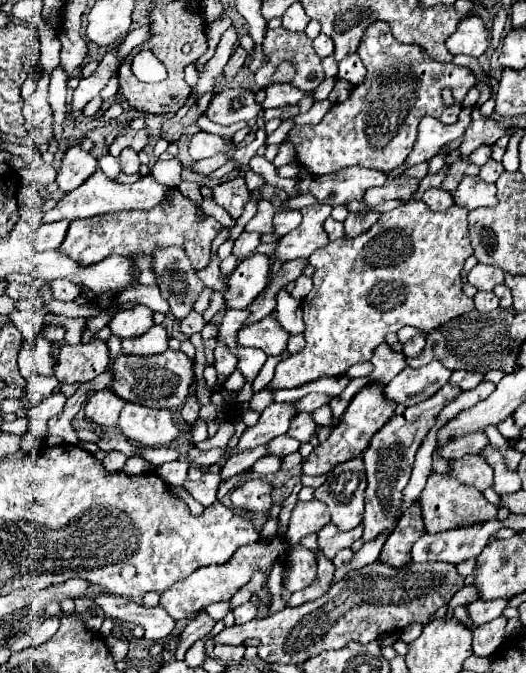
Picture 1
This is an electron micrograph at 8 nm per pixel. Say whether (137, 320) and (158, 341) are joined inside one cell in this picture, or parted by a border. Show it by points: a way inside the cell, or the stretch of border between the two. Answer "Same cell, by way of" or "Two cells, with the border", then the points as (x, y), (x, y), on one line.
Two cells, with the border (123, 340), (142, 335), (142, 333), (146, 333), (155, 324)

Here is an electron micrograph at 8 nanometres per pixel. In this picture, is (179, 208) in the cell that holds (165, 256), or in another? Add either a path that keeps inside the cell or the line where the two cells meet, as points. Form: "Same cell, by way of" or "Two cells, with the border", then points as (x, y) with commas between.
Two cells, with the border (150, 255), (153, 254), (157, 246), (169, 247), (177, 245), (186, 251), (186, 255), (197, 270)

